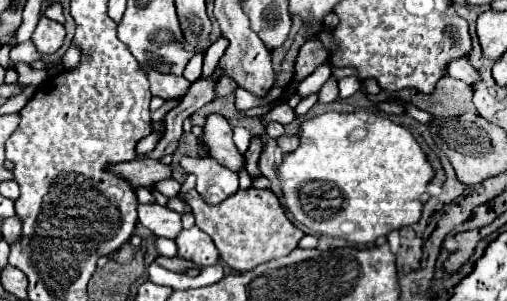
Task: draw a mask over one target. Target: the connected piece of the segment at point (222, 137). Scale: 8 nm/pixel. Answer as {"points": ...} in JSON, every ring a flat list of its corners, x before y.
{"points":[[211,113,209,117,205,117,203,135,199,139,201,139,207,155,215,157,227,169,239,171,241,165,245,163,245,159,237,151,237,147,235,147,235,143,233,143,231,137,233,137,231,125,229,125,229,121,223,115]]}

